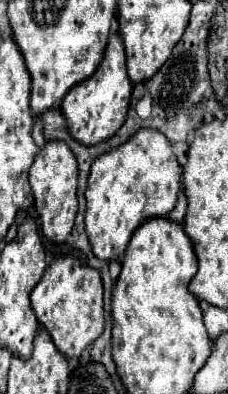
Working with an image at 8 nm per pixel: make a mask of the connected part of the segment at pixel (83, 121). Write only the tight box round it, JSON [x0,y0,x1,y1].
[61,35,133,145]

